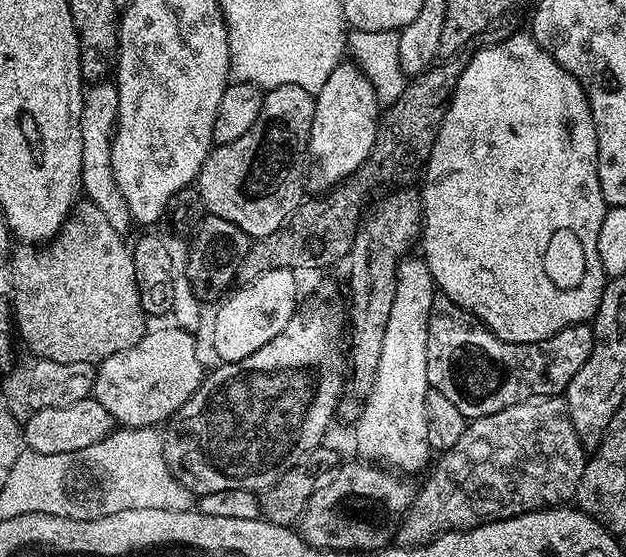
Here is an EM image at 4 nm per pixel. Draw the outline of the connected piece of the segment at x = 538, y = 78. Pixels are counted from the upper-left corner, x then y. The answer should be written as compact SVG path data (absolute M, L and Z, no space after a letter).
M519 30L511 38L507 38L498 44L492 44L486 48L476 49L470 55L467 66L463 70L463 74L457 80L456 86L453 88L453 95L447 101L449 109L444 112L439 120L439 127L435 133L435 139L431 144L429 153L429 162L423 172L423 181L425 185L419 188L421 197L421 235L419 248L422 248L423 258L427 262L427 266L433 275L434 285L439 289L440 295L446 296L449 300L454 300L460 308L466 308L472 316L477 316L484 322L489 329L499 338L503 338L507 342L515 342L516 344L530 344L531 342L539 342L551 338L559 330L563 330L572 324L584 324L592 321L597 314L597 307L601 301L601 295L605 293L607 277L603 270L603 262L599 262L599 250L597 249L597 239L599 238L599 226L603 222L607 205L603 198L603 190L599 190L599 174L597 173L597 134L599 131L598 121L595 119L595 113L591 107L591 101L580 80L576 80L565 67L563 67L550 52L540 48L537 41L533 39L528 31Z

